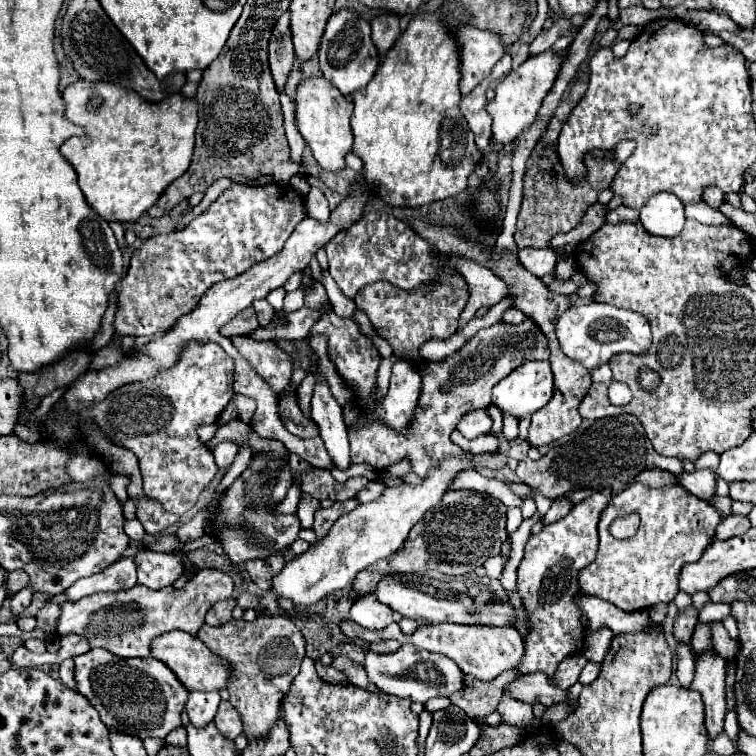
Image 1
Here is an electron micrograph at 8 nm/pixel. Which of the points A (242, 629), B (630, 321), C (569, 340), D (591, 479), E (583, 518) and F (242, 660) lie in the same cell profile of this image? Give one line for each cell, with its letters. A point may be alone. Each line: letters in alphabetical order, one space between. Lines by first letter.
A F
B C
D
E

